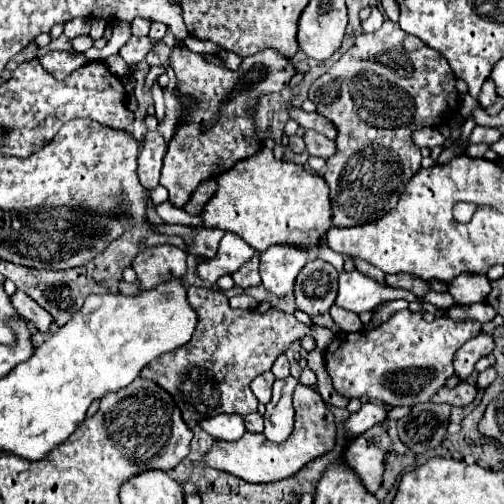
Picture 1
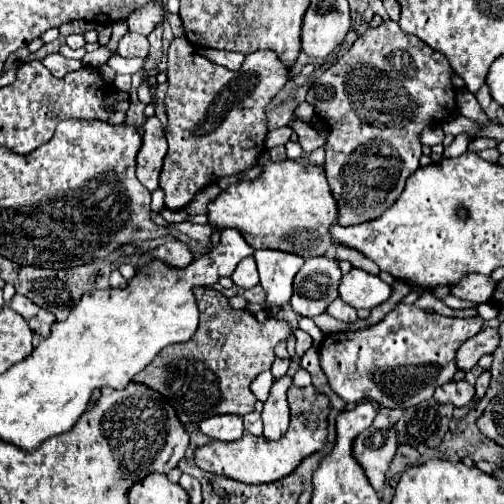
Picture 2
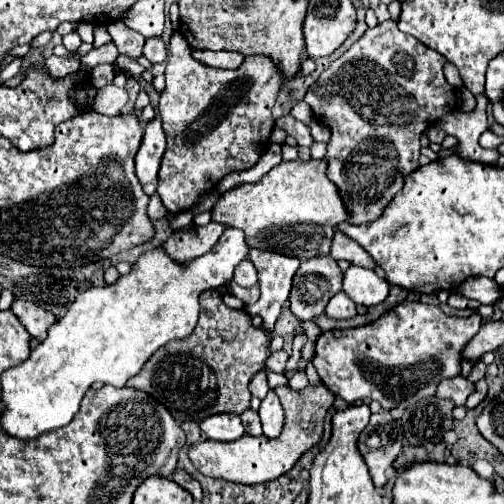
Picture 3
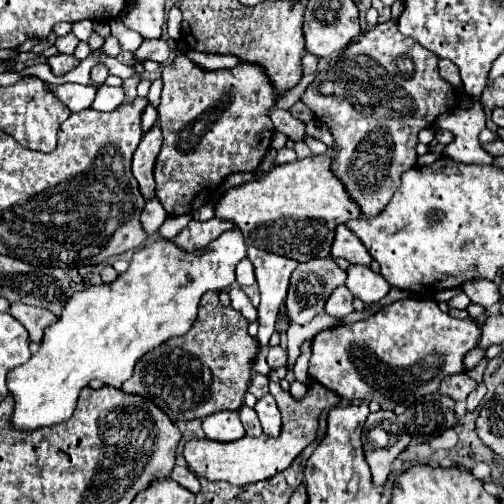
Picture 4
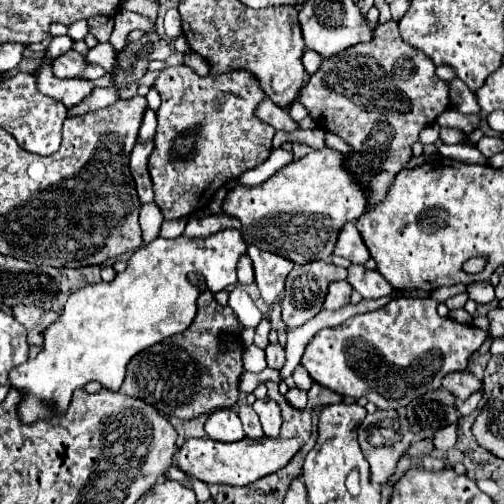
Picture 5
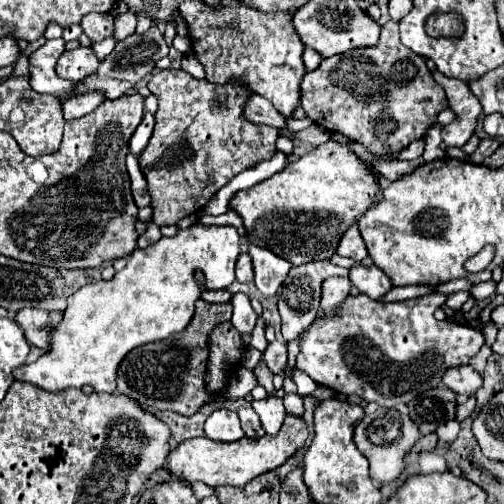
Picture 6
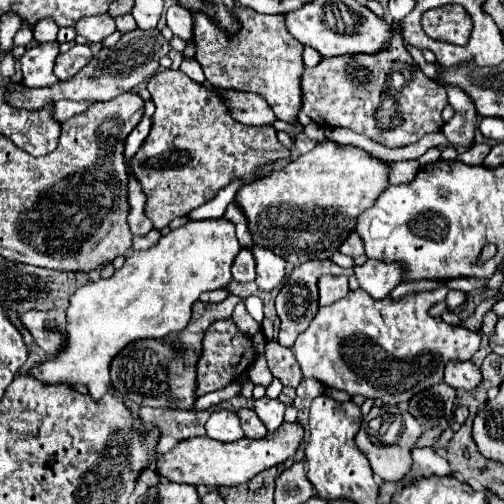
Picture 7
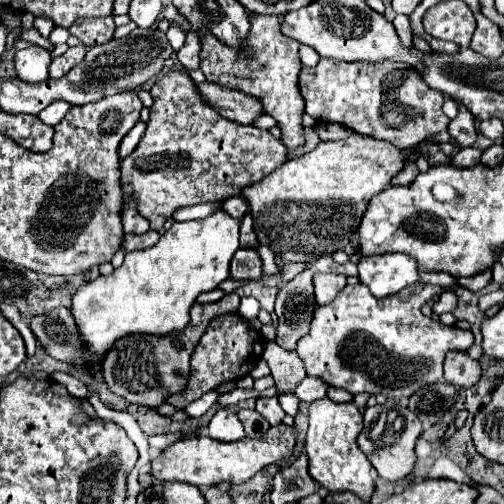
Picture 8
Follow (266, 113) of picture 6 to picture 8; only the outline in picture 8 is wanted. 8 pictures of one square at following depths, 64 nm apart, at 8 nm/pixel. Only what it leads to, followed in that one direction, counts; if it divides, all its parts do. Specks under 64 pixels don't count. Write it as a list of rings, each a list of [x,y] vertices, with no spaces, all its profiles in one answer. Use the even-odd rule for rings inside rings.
[[[204,82],[198,84],[200,94],[228,120],[236,120],[238,124],[254,124],[254,120],[264,112],[264,106],[256,96],[222,88],[220,84]]]

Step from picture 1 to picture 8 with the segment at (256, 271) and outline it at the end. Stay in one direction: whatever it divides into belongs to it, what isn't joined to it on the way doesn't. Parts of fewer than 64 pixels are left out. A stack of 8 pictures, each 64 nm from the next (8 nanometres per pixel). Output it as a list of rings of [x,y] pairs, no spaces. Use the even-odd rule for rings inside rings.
[[[240,248],[230,264],[230,276],[234,280],[256,280],[260,278],[260,258],[254,248]]]

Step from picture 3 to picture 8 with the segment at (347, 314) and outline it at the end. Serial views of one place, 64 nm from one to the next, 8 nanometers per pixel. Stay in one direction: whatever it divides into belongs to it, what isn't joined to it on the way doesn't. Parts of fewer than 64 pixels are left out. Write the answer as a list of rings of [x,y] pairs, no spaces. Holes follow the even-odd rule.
[[[316,274],[316,280],[314,280],[316,304],[318,306],[330,304],[344,286],[346,286],[344,274]]]

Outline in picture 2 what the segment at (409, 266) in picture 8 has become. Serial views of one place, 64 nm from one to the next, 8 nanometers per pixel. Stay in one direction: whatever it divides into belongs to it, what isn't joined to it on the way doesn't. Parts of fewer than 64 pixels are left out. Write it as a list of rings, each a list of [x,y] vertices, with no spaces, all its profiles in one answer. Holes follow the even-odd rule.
[[[352,268],[350,274],[342,276],[338,290],[340,298],[356,310],[372,310],[392,296],[392,288],[386,282],[358,268]]]

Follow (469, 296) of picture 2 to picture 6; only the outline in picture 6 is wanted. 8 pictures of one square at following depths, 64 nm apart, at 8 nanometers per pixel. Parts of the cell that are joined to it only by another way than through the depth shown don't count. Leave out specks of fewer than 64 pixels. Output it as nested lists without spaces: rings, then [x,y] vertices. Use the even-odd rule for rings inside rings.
[[[488,280],[488,282],[482,282],[482,284],[476,284],[470,288],[470,296],[476,298],[476,300],[486,300],[490,296],[494,296],[494,288],[496,288],[496,282],[494,280]]]

